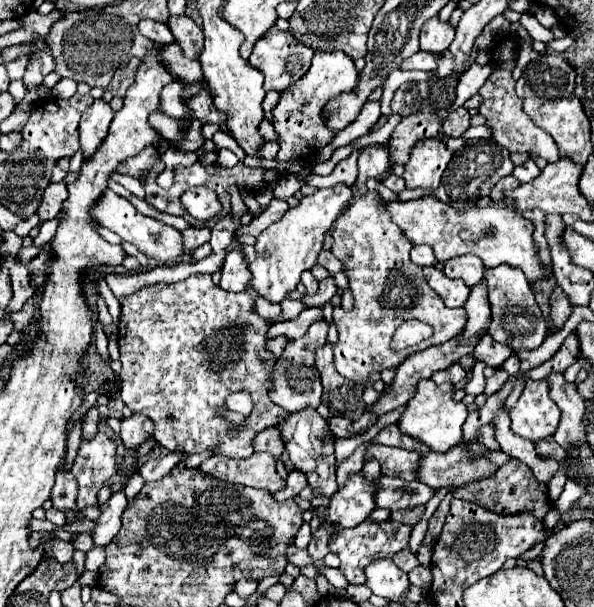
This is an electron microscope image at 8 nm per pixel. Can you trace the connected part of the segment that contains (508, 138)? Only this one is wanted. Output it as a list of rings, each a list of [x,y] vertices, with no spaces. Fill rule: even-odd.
[[[512,36],[502,38],[496,48],[492,50],[494,56],[494,72],[488,76],[488,80],[484,82],[484,86],[478,90],[478,94],[482,96],[482,104],[478,108],[478,114],[482,114],[486,118],[486,126],[492,132],[492,140],[498,142],[500,146],[508,148],[510,152],[528,152],[532,156],[540,156],[548,162],[556,162],[560,160],[558,156],[558,146],[552,140],[552,136],[548,136],[542,128],[538,128],[524,112],[522,112],[522,100],[516,98],[514,92],[514,78],[512,78],[512,70],[514,64],[520,56],[520,48],[516,44],[516,40]]]

